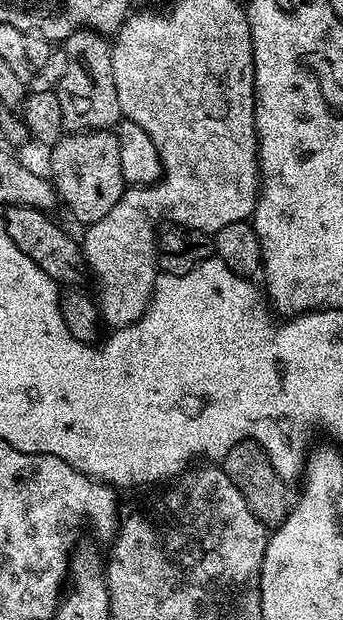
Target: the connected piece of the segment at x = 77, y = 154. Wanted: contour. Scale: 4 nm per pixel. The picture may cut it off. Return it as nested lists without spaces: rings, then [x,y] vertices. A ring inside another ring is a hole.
[[[109,129],[65,133],[60,141],[52,144],[50,151],[53,152],[49,155],[48,174],[56,184],[55,190],[63,207],[65,203],[66,209],[81,222],[81,225],[88,225],[107,217],[107,213],[111,213],[111,208],[115,206],[115,201],[119,201],[119,197],[127,190],[123,169],[119,165],[119,141],[116,134]]]

